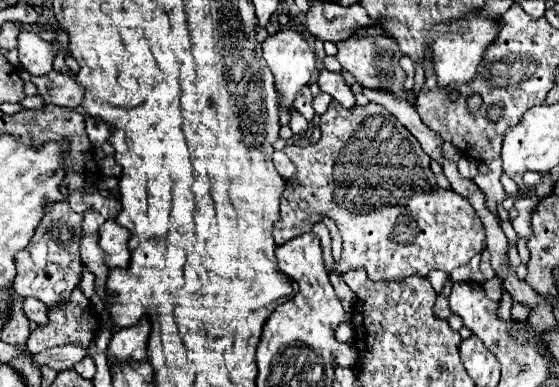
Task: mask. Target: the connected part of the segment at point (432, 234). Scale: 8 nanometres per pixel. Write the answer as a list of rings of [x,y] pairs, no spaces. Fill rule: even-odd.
[[[333,100],[321,116],[321,138],[307,146],[289,144],[283,152],[291,158],[297,172],[287,180],[281,196],[279,220],[273,226],[275,244],[311,232],[311,226],[319,222],[321,216],[329,216],[335,220],[343,238],[343,254],[337,272],[365,268],[367,276],[375,282],[427,276],[433,268],[449,274],[453,268],[465,266],[485,246],[483,222],[475,208],[471,208],[469,200],[457,192],[439,188],[431,170],[431,158],[423,152],[419,140],[415,140],[415,136],[411,136],[411,132],[379,104],[369,102],[367,106],[343,108]]]

